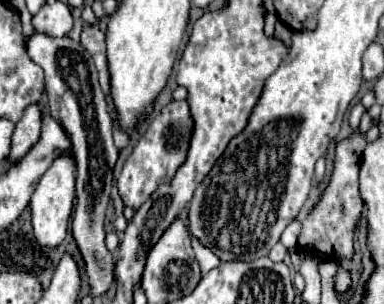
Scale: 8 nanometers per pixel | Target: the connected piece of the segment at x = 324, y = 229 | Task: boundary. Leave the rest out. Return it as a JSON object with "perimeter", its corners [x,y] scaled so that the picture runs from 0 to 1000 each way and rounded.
{"perimeter":[[[930,424],[872,484],[872,536],[867,536],[867,576],[852,609],[852,622],[836,635],[836,655],[810,688],[810,701],[784,734],[779,766],[779,813],[805,819],[815,839],[846,845],[846,852],[914,852],[919,819],[919,760],[935,740],[940,694],[945,694],[945,655],[935,641],[935,510],[945,503],[956,464],[951,444]]]}

